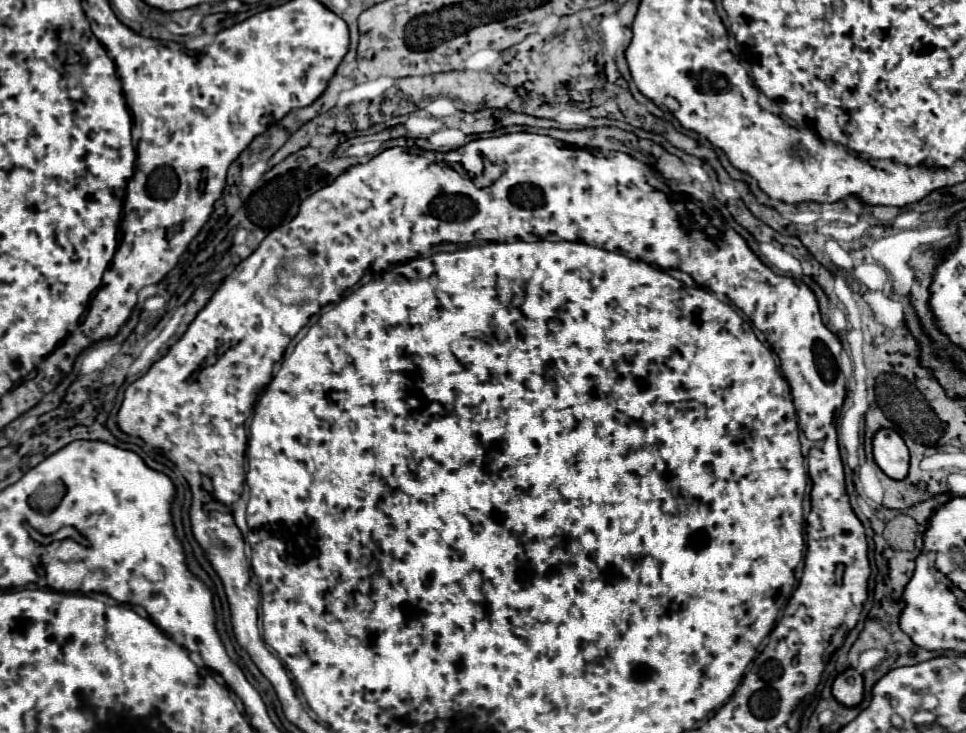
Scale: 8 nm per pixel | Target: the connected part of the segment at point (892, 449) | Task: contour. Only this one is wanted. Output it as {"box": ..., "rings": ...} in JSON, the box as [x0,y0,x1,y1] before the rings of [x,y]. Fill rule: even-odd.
{"box":[872,428,910,480],"rings":[[[880,428],[874,434],[872,446],[874,446],[874,460],[886,476],[900,480],[908,474],[910,456],[908,456],[908,448],[906,448],[902,436],[898,436],[898,432],[894,432],[892,428]]]}

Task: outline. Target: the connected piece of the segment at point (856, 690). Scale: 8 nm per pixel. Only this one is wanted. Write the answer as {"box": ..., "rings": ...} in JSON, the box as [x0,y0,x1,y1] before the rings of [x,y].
{"box":[832,670,864,708],"rings":[[[844,670],[832,684],[832,696],[848,708],[858,706],[862,702],[862,694],[864,694],[864,684],[862,676],[856,670]]]}

